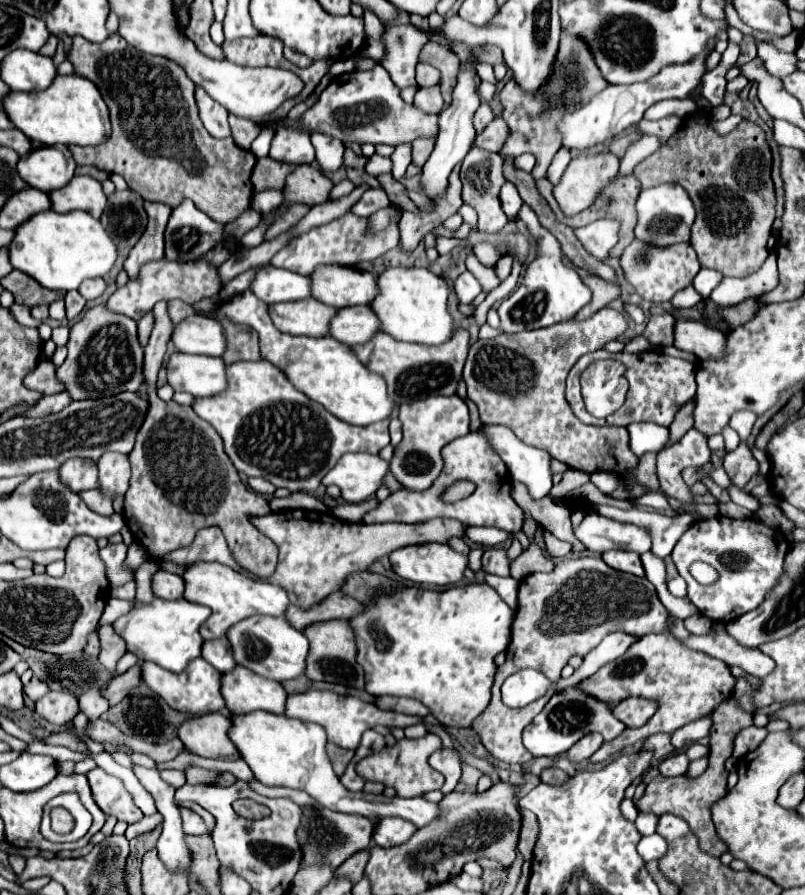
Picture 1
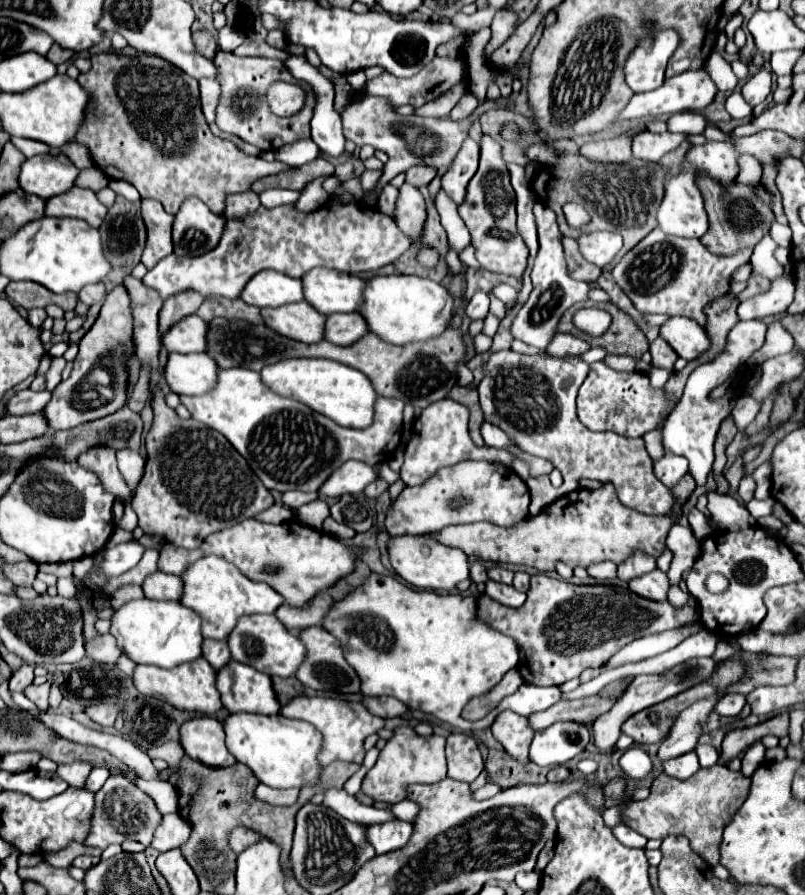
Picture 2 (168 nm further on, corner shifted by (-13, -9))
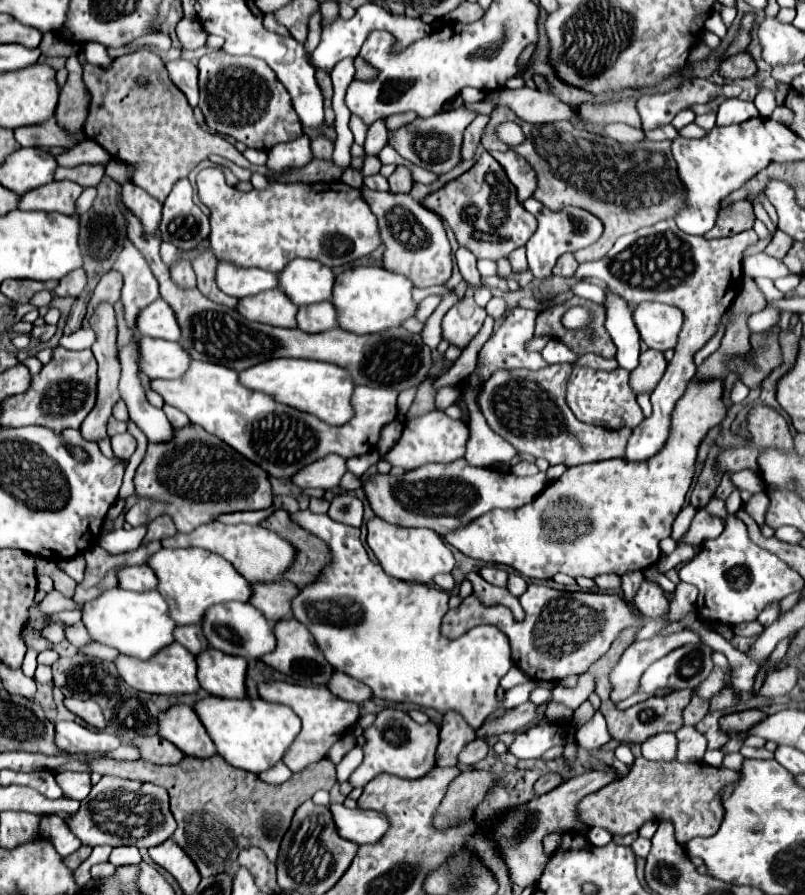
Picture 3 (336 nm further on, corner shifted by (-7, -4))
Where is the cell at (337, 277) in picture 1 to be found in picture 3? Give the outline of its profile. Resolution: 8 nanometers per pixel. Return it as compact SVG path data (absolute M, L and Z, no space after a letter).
M293 259L285 271L279 273L281 291L293 299L295 305L311 305L331 301L335 273L319 261Z

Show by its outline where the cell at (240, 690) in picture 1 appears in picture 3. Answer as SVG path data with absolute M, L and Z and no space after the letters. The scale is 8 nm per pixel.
M203 651L197 657L199 663L199 683L203 689L215 697L223 699L245 699L247 687L247 661L235 659L231 655L223 655L223 651Z

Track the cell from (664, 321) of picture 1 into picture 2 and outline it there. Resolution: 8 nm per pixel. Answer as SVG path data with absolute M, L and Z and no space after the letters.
M657 338L655 342L651 342L649 352L651 352L651 364L653 366L665 368L665 370L673 370L677 354L673 352L673 348L663 338Z

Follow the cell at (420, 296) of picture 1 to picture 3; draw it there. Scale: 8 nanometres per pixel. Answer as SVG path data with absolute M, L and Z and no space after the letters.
M355 267L335 279L333 299L343 315L343 329L355 333L381 333L391 327L401 327L403 321L417 315L419 303L411 295L413 283L397 273L381 267Z

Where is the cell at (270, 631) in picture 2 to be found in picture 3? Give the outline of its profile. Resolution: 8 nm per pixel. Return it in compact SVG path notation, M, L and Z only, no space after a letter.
M221 603L219 607L211 607L207 611L207 619L203 619L203 633L209 639L211 647L227 653L227 655L239 655L247 661L257 661L263 655L275 651L277 639L273 633L273 625L263 617L259 609L247 603Z

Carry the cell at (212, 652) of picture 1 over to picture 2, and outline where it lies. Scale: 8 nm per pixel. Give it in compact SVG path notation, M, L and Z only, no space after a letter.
M203 640L203 648L201 648L201 654L203 658L213 664L215 670L219 670L221 666L225 666L229 660L231 660L231 654L229 654L229 648L227 648L227 642L217 642L217 640Z

